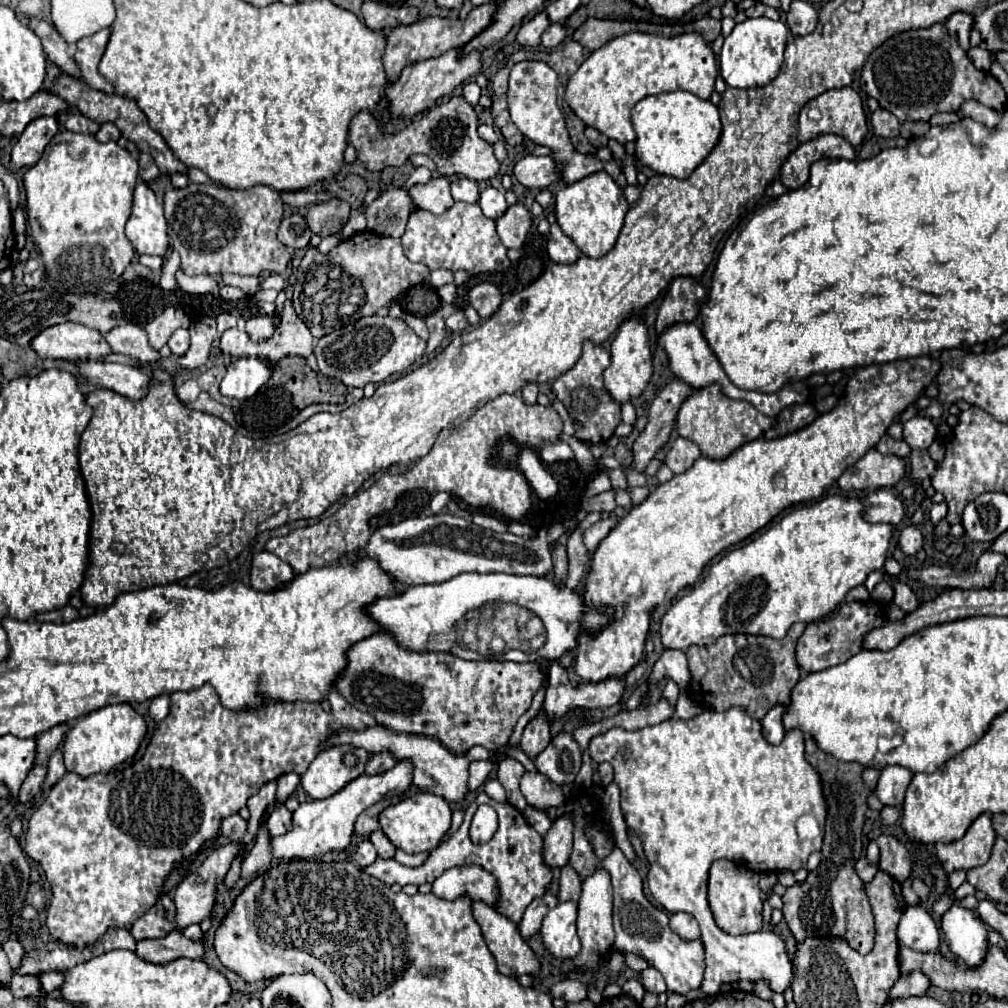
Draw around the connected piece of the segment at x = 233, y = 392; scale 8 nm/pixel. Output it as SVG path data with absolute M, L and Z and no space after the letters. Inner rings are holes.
M238 358L228 366L220 392L228 398L252 398L270 378L270 364L260 358Z

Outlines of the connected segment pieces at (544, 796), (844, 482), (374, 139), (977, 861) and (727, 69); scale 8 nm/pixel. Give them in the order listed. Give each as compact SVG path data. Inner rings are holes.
M526 772L522 776L520 790L522 790L528 806L532 806L536 810L548 812L550 808L558 808L558 806L562 806L562 802L566 802L560 786L550 782L550 778L546 778L540 772L536 772L536 774Z
M872 448L838 478L838 486L848 492L890 488L904 476L904 472L906 466L902 458L886 456L880 454L876 448Z
M452 96L448 102L434 106L426 116L408 124L404 130L396 134L380 134L380 122L368 112L360 112L354 116L350 124L350 144L358 152L358 160L370 172L380 172L388 166L402 166L412 154L428 154L442 176L464 176L470 180L490 180L498 174L498 160L488 142L478 136L478 114L476 110L462 98Z
M982 814L972 822L964 838L954 842L938 842L936 852L944 870L950 874L954 870L970 870L988 862L996 834L990 824L990 814Z
M746 18L736 24L732 34L724 40L719 54L719 74L732 88L758 88L772 82L784 60L784 46L790 31L784 22L770 18Z

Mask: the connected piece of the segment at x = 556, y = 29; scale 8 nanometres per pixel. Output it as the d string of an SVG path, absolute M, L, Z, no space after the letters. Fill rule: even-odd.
M552 24L544 34L542 34L542 46L544 48L556 48L566 36L566 26L564 24Z

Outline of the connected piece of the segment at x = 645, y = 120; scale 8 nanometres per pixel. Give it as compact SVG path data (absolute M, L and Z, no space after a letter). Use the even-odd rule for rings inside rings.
M684 90L664 92L664 94L642 98L632 108L632 126L636 130L636 156L638 156L638 160L644 166L656 170L658 174L666 174L666 176L674 176L674 178L688 178L704 162L704 158L712 152L712 148L716 146L718 136L720 136L718 108L710 100L700 100L698 96L684 92Z

